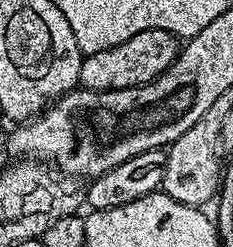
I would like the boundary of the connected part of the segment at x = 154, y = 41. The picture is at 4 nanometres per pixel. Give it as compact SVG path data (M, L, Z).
M145 29L145 33L137 33L137 37L129 37L129 41L121 41L121 45L113 45L113 49L101 49L101 53L84 55L79 87L84 91L112 91L113 89L129 89L157 78L169 65L173 65L179 56L180 40L165 29Z

